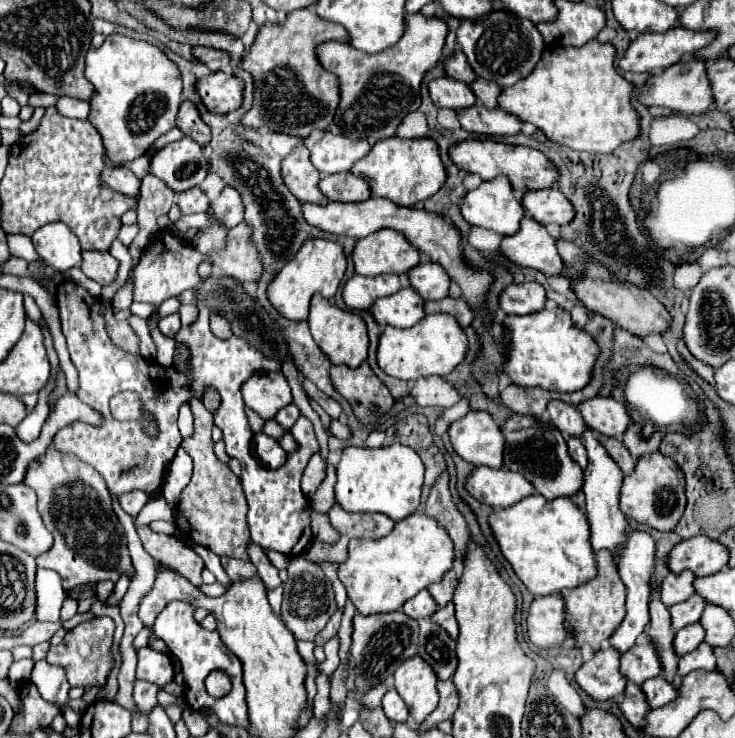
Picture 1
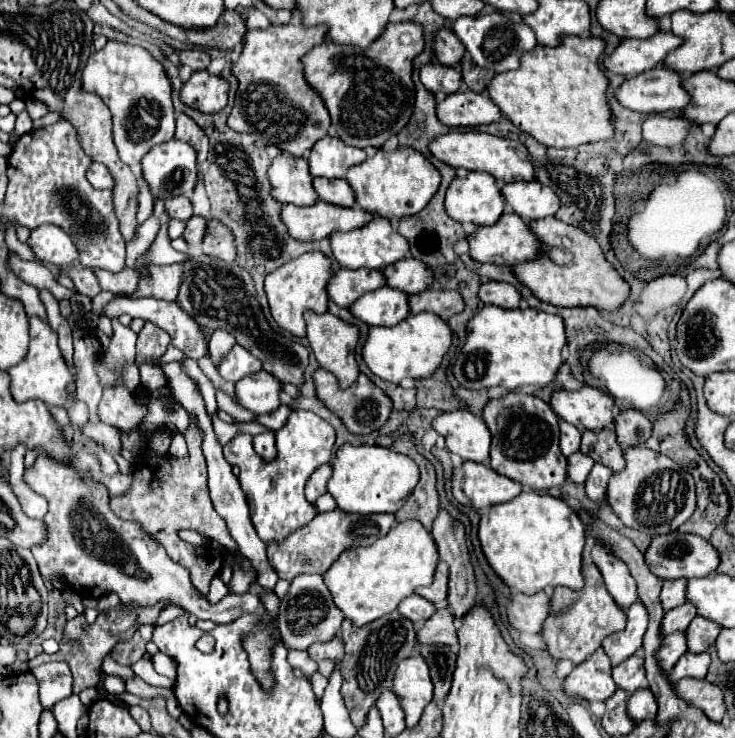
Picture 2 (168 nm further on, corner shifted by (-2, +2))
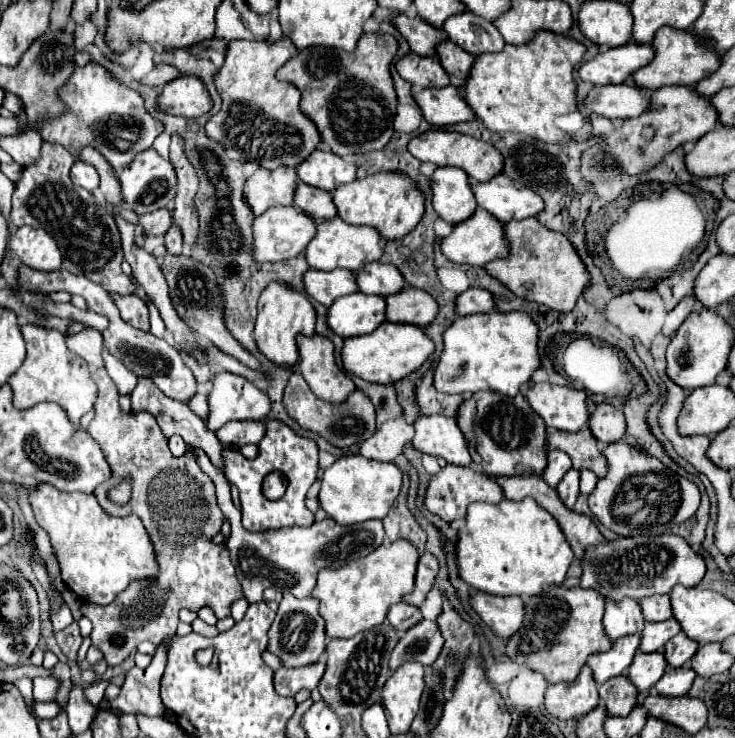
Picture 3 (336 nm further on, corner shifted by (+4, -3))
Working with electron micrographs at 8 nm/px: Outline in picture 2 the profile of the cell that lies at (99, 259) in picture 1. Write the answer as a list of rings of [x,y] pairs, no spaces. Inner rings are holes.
[[[123,268],[119,274],[111,274],[109,270],[93,270],[93,274],[97,276],[101,290],[129,294],[137,288],[137,272],[131,268]]]

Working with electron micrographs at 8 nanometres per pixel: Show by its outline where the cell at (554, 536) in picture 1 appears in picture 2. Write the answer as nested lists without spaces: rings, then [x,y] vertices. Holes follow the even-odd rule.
[[[523,492],[509,502],[491,506],[481,514],[479,540],[493,570],[515,592],[535,594],[545,586],[567,586],[573,590],[585,586],[581,574],[585,526],[563,498]]]

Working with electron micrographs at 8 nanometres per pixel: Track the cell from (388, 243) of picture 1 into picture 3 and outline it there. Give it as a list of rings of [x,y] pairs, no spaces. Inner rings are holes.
[[[333,217],[323,223],[317,223],[317,233],[305,249],[305,259],[311,269],[319,269],[319,271],[333,271],[337,267],[359,271],[365,263],[379,261],[383,255],[383,247],[385,247],[385,241],[381,239],[381,235],[375,233],[375,229],[355,227],[355,225],[343,223],[343,219],[339,217]]]

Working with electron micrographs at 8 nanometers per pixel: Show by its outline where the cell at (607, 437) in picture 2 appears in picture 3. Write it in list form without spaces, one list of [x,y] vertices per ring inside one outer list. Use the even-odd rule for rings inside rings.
[[[583,427],[577,433],[565,433],[565,431],[551,433],[549,431],[545,451],[551,451],[551,449],[565,451],[573,461],[573,469],[577,471],[589,469],[597,477],[607,475],[607,463],[603,459],[603,453],[597,449],[597,441],[593,433],[589,431],[589,427]]]

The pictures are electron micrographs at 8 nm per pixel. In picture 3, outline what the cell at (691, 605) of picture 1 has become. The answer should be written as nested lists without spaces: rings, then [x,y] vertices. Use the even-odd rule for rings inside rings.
[[[667,619],[661,623],[645,623],[645,629],[641,633],[641,643],[639,643],[639,651],[641,653],[655,653],[661,651],[665,647],[665,643],[675,637],[675,633],[679,633],[681,627],[675,619]]]

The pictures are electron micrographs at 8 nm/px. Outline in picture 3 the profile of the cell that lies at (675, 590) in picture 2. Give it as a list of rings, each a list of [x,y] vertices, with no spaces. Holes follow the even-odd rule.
[[[651,595],[647,599],[643,599],[641,603],[641,611],[645,621],[667,621],[671,619],[671,603],[669,603],[669,595]]]

